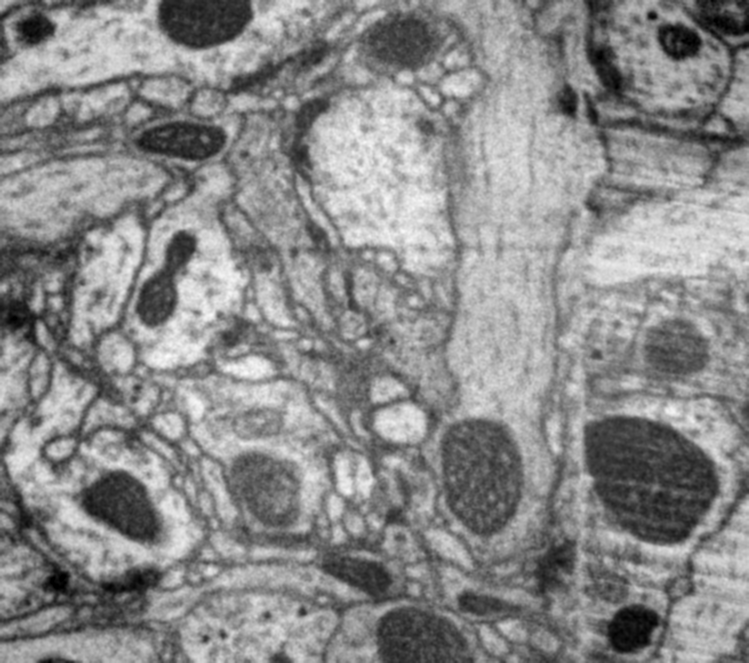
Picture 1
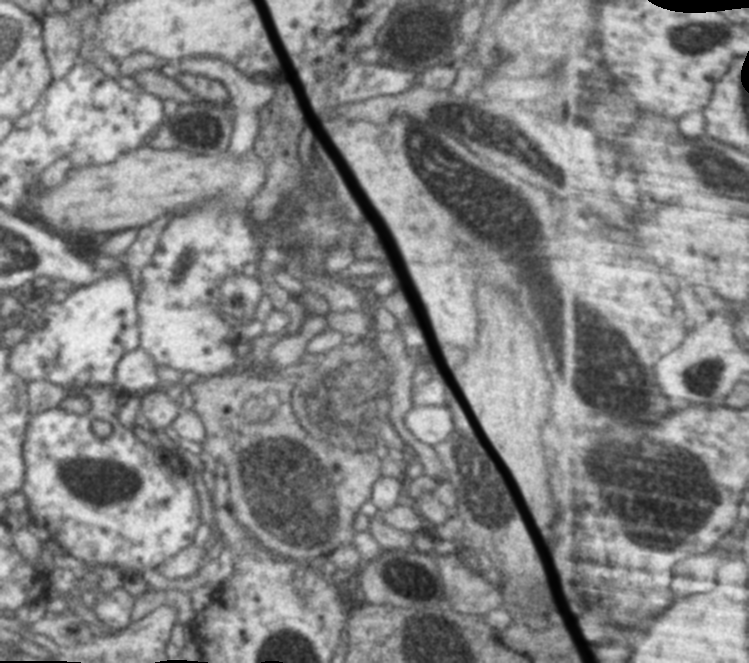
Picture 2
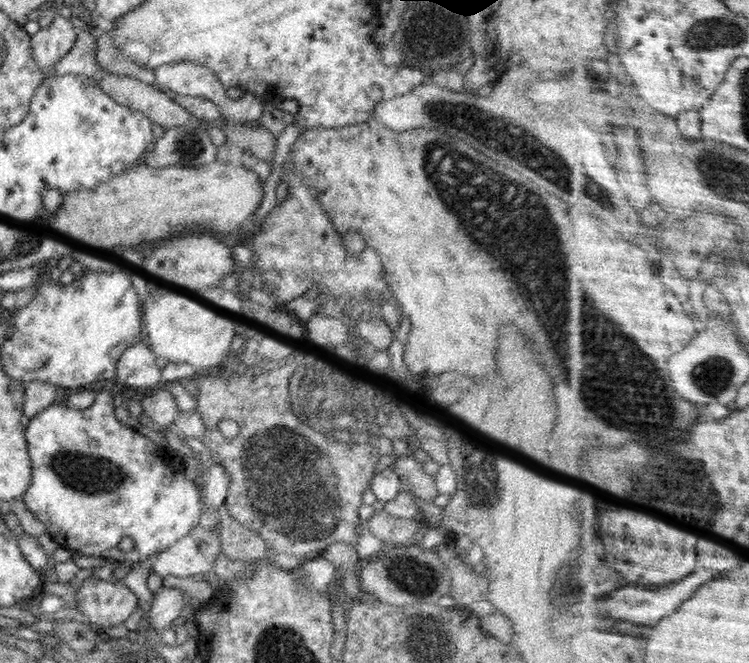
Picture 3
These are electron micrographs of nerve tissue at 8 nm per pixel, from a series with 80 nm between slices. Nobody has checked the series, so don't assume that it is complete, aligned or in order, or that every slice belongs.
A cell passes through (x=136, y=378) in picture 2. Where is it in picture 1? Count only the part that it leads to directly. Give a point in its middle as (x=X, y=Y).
(x=114, y=355)

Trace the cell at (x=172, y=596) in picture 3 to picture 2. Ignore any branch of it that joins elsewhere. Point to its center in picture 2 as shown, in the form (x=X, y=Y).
(x=124, y=662)

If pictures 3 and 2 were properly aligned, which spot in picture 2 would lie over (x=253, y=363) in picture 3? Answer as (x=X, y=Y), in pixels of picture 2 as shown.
(x=255, y=374)

